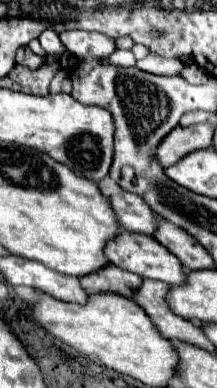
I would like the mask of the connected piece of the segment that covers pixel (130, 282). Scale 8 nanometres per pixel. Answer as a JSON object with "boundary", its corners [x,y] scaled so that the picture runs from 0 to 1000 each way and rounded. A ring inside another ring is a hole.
{"boundary":[[[521,680],[373,716],[373,737],[401,758],[493,758],[502,753],[502,758],[548,758],[576,768],[613,768],[613,747],[631,747],[650,727],[659,727],[650,711],[558,696]]]}

